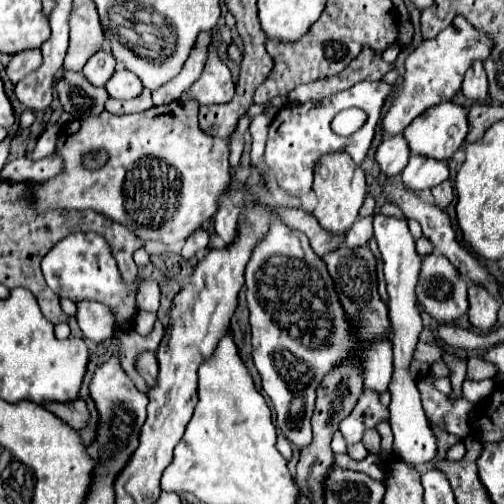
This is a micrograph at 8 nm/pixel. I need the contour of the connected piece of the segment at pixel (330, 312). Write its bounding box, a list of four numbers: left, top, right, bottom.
[246,220,394,448]

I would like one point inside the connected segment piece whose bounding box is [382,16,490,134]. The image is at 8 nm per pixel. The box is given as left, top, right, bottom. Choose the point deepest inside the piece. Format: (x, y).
(433, 73)

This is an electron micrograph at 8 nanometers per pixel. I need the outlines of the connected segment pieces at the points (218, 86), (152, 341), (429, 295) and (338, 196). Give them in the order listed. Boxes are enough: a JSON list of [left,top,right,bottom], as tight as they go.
[[180,46,234,106],[114,320,164,392],[416,254,468,322],[312,152,366,236]]

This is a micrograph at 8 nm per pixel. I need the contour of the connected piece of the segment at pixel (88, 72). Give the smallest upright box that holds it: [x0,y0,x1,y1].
[82,50,116,86]

